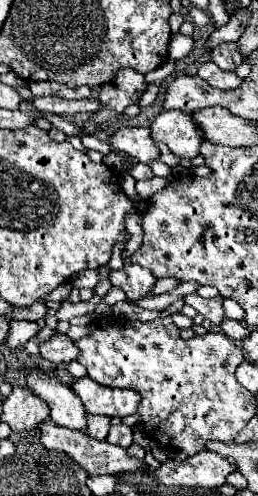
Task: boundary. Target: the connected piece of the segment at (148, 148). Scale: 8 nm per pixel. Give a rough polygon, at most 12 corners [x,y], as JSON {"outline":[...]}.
{"outline":[[121,127],[111,145],[139,163],[161,157],[149,129]]}

